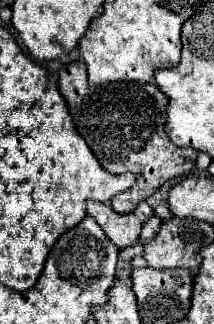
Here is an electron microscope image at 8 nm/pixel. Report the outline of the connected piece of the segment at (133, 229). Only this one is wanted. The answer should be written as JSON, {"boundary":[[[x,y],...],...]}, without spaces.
{"boundary":[[[88,201],[86,209],[88,209],[88,215],[92,215],[96,223],[102,227],[106,237],[120,249],[134,245],[138,241],[144,221],[154,215],[152,207],[144,201],[126,215],[120,215],[110,205],[98,203],[98,201]]]}

